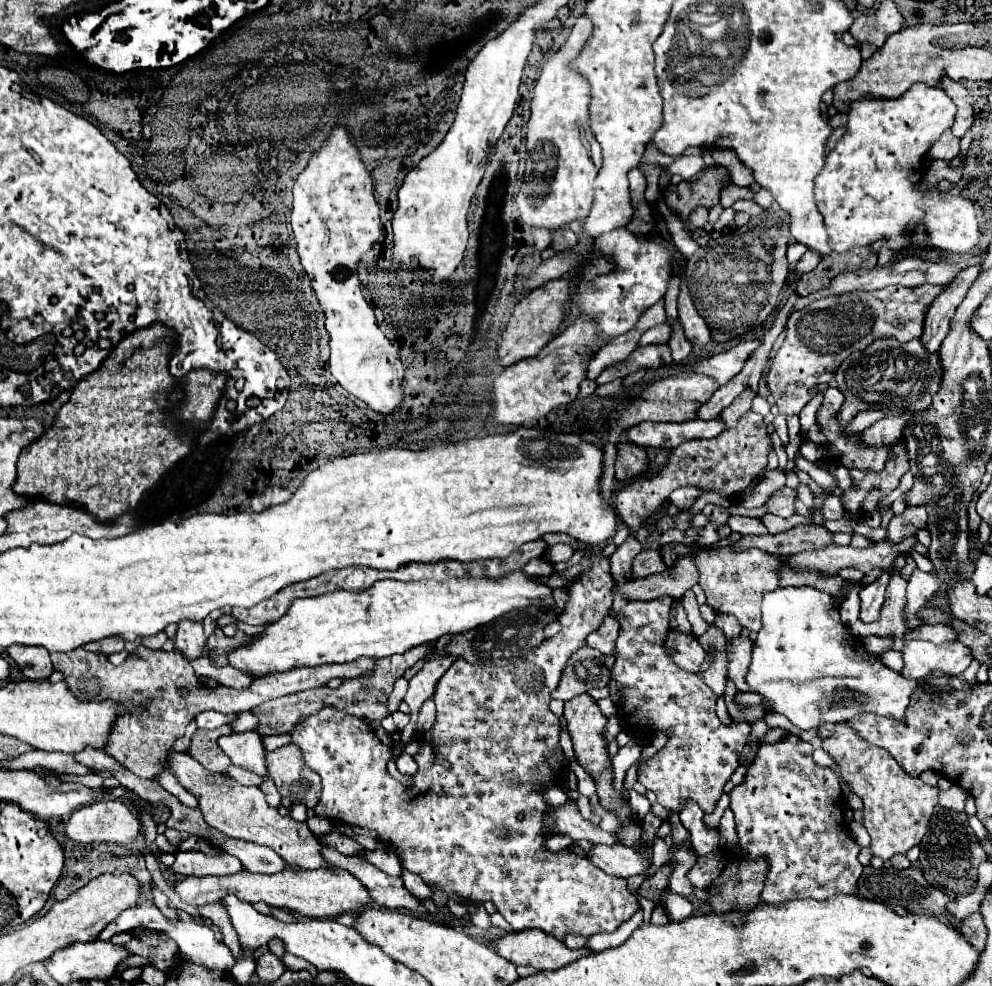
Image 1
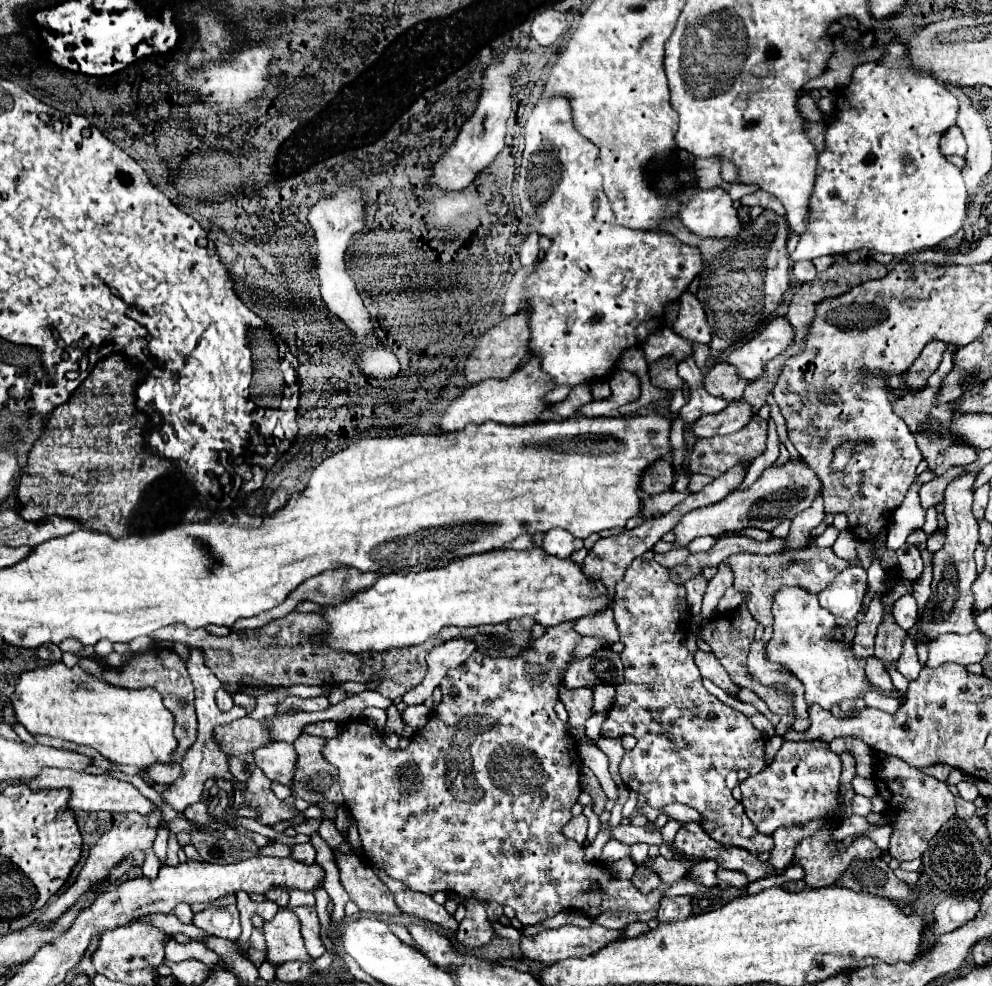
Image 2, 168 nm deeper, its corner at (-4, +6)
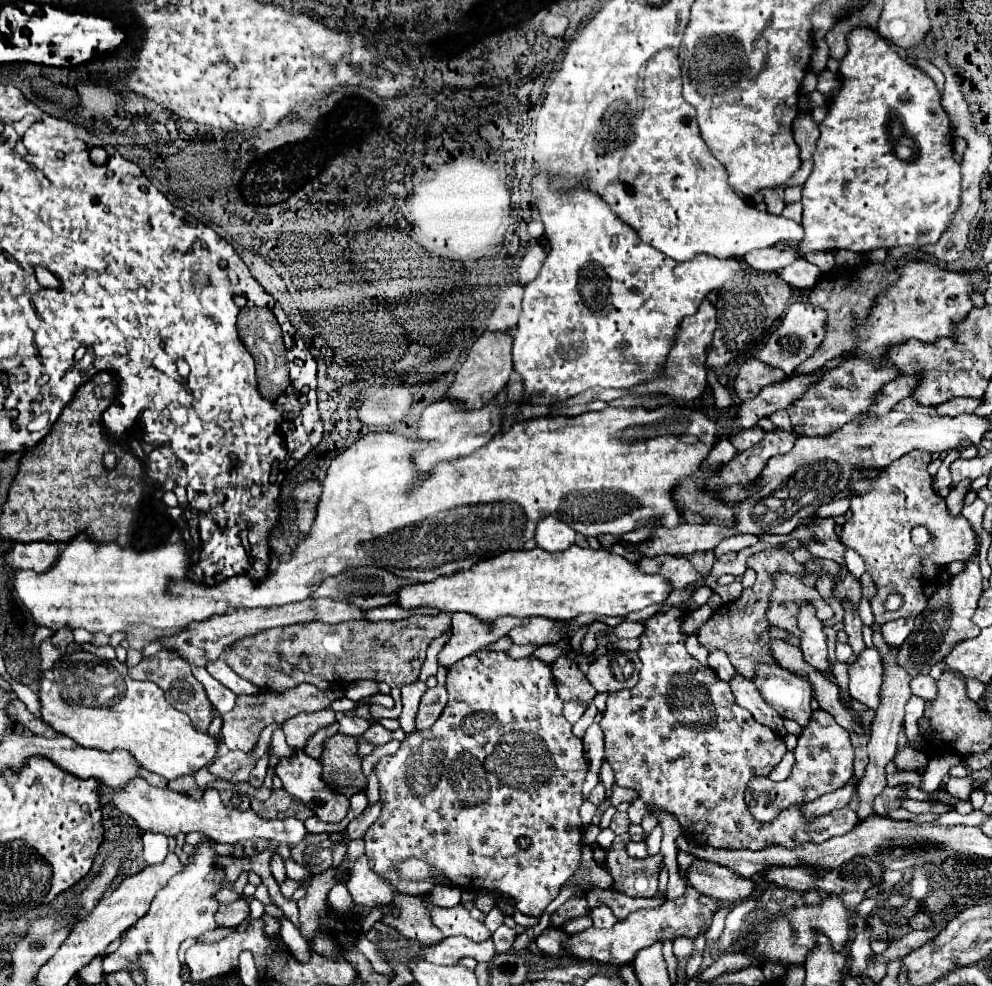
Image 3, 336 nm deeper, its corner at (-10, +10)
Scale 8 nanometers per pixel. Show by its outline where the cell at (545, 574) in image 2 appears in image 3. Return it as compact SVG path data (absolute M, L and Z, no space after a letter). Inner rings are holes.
M572 546L564 552L508 550L488 560L472 564L468 570L444 574L426 584L406 584L396 592L396 606L402 610L436 608L440 612L468 612L478 620L492 622L496 618L532 618L544 616L552 620L570 620L580 614L626 616L654 602L662 602L670 594L670 584L658 574L638 572L634 562L606 552Z

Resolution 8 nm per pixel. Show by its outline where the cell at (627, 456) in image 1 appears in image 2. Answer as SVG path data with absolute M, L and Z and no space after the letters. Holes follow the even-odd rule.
M658 460L656 464L652 464L642 478L642 490L650 496L672 490L672 484L674 484L674 470L668 460Z

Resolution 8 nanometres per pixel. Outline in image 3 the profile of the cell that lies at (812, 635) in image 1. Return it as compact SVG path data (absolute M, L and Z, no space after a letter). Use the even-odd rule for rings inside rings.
M802 602L798 606L798 628L800 628L800 650L804 660L822 674L832 674L828 644L824 634L824 622L816 618L816 606L812 602Z

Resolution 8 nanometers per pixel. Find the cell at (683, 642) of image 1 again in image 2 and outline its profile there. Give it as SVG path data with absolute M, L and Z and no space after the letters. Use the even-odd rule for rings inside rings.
M700 650L700 652L694 654L694 662L696 662L696 666L700 668L700 674L702 674L702 676L710 678L710 680L712 680L716 686L720 686L728 696L738 696L740 686L730 680L728 672L726 672L724 666L716 660L714 654L704 654L704 652Z

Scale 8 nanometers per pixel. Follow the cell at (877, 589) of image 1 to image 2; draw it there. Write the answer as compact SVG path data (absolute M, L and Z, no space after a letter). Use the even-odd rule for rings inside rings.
M876 596L870 602L870 608L866 612L866 618L858 626L858 632L854 636L854 656L856 658L870 658L874 654L874 638L876 638L876 628L882 622L882 606L880 606L880 596Z

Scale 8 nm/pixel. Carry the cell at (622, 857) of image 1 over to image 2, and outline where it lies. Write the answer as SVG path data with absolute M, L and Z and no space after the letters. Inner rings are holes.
M654 858L654 860L646 860L643 867L652 868L654 872L658 872L662 876L662 881L668 884L673 884L679 881L690 880L690 874L688 874L690 868L692 868L691 861L679 861L679 860L666 860L666 858Z

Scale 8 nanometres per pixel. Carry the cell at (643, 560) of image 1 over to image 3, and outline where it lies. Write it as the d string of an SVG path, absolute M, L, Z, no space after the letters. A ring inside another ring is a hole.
M704 550L704 552L694 552L688 556L688 560L692 562L692 566L700 572L700 574L708 574L712 570L714 564L714 554L712 550Z

